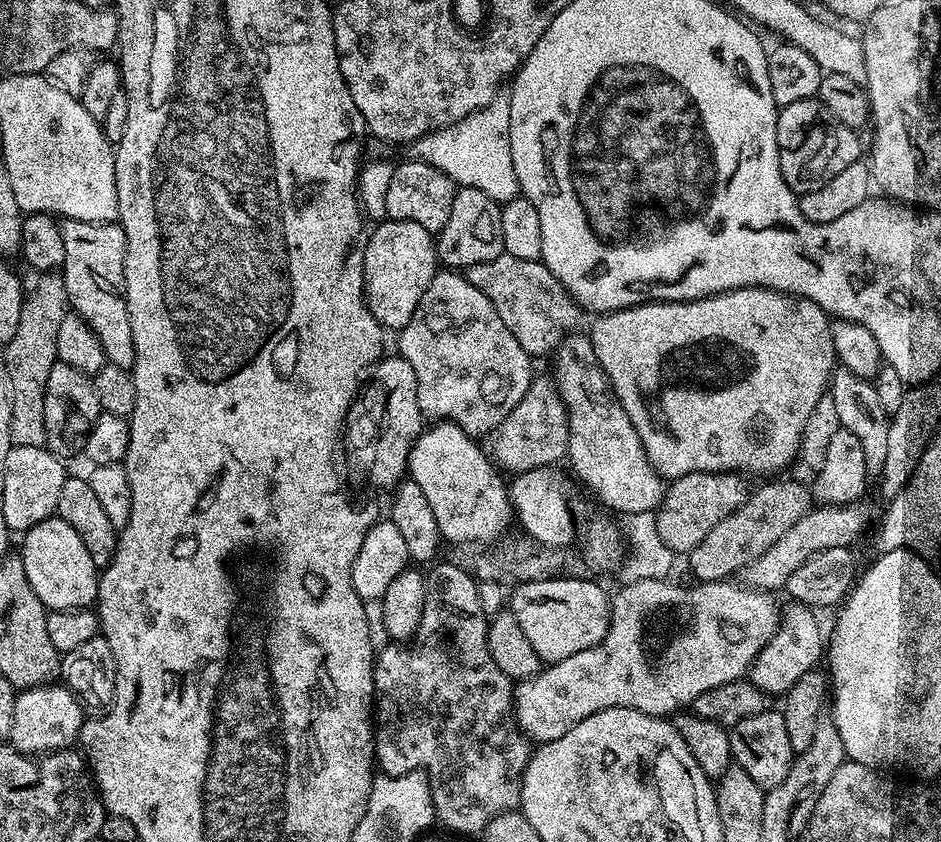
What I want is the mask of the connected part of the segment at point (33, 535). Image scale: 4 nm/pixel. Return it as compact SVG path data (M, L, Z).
M59 518L43 520L23 533L22 540L26 578L30 578L30 586L34 586L34 594L38 594L45 608L57 612L96 604L98 564L90 558L90 550L86 550L82 538L74 534L74 526Z

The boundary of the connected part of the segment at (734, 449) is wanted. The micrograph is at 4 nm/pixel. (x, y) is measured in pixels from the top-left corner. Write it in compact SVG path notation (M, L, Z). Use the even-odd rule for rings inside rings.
M735 288L729 292L719 292L717 296L704 296L700 300L657 300L651 304L636 304L633 308L623 308L617 312L606 312L593 320L596 321L592 324L590 335L594 354L612 384L618 402L622 402L626 414L630 414L630 422L634 422L634 430L638 430L638 438L642 438L642 446L650 462L664 478L695 472L757 472L764 476L760 478L783 473L780 471L797 459L806 420L818 400L827 393L832 370L838 364L828 313L823 312L814 302L800 296L789 296L786 292L776 292L773 288Z

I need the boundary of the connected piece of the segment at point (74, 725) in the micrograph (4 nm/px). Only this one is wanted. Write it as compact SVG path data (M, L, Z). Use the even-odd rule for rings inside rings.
M60 682L40 684L36 688L17 691L14 702L14 726L7 739L18 752L47 754L77 743L80 727L86 719L85 709L69 688Z

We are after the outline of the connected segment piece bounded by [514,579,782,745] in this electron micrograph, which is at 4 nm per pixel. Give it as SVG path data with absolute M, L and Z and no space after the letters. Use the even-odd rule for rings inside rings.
M667 579L646 580L620 586L610 600L612 620L602 642L562 662L549 664L515 685L516 722L529 741L549 744L578 722L607 708L633 708L647 716L671 717L691 706L698 694L741 679L780 625L782 608L776 605L777 597L760 588L749 588L740 582L696 582L693 588L670 583Z

